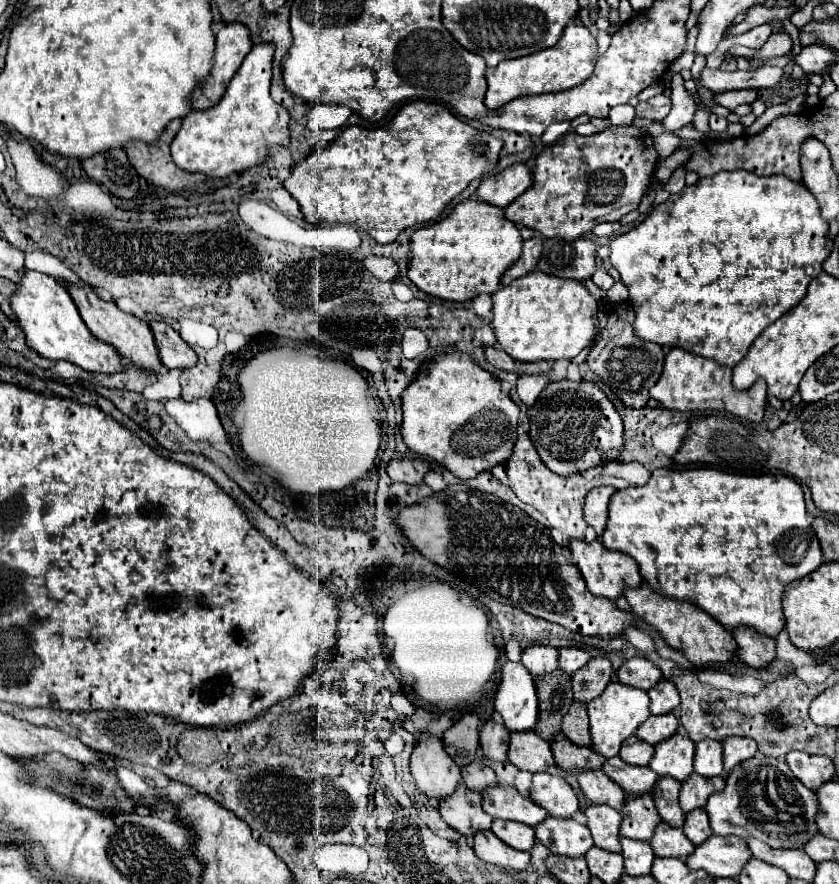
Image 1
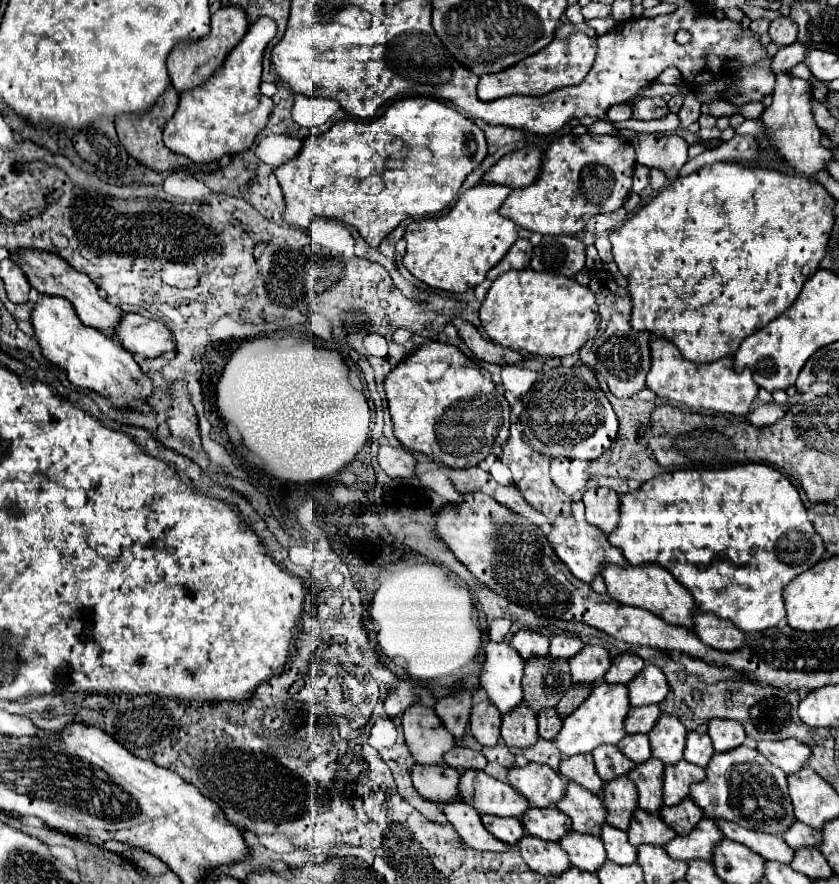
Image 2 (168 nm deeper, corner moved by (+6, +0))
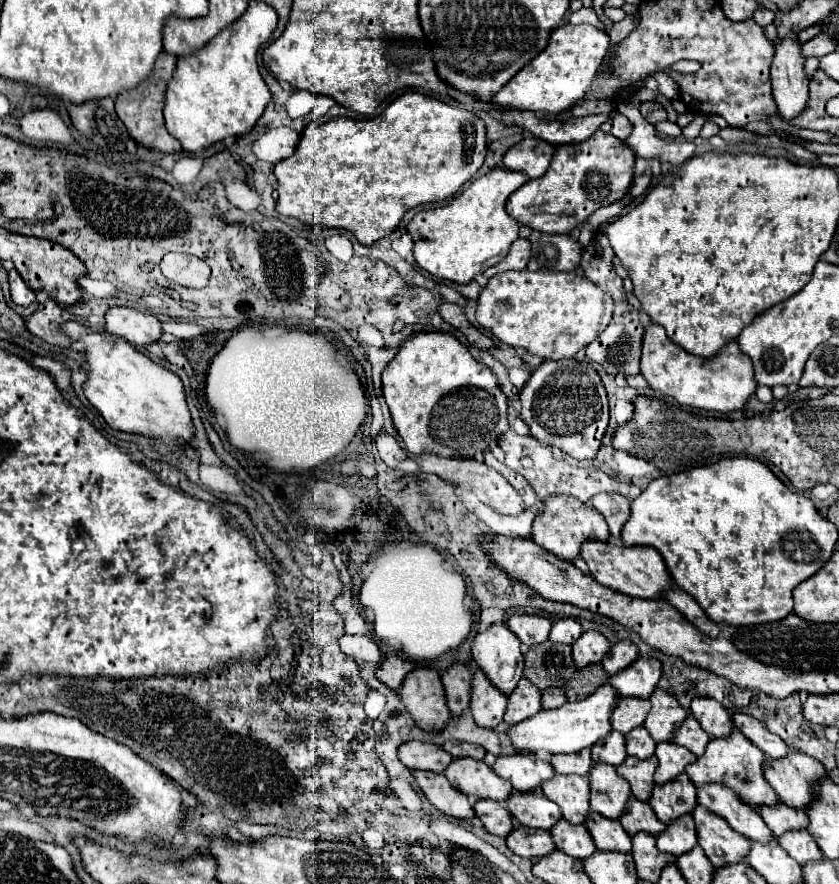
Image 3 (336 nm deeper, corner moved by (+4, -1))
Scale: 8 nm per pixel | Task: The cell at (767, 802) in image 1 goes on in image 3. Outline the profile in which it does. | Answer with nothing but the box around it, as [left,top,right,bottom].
[687,730,781,806]

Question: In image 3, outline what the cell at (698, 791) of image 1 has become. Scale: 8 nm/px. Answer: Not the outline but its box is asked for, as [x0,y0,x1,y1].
[655,742,697,786]

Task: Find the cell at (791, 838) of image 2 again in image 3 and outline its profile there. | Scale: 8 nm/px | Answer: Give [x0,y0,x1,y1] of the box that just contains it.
[761,804,807,836]

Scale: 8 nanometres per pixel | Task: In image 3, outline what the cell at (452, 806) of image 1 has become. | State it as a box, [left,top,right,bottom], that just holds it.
[399,742,453,774]

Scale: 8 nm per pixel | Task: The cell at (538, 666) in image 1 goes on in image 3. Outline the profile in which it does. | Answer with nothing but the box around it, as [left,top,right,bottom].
[507,614,551,646]

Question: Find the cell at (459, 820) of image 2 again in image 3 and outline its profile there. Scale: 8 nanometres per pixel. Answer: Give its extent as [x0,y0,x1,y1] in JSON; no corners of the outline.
[415,772,475,824]

